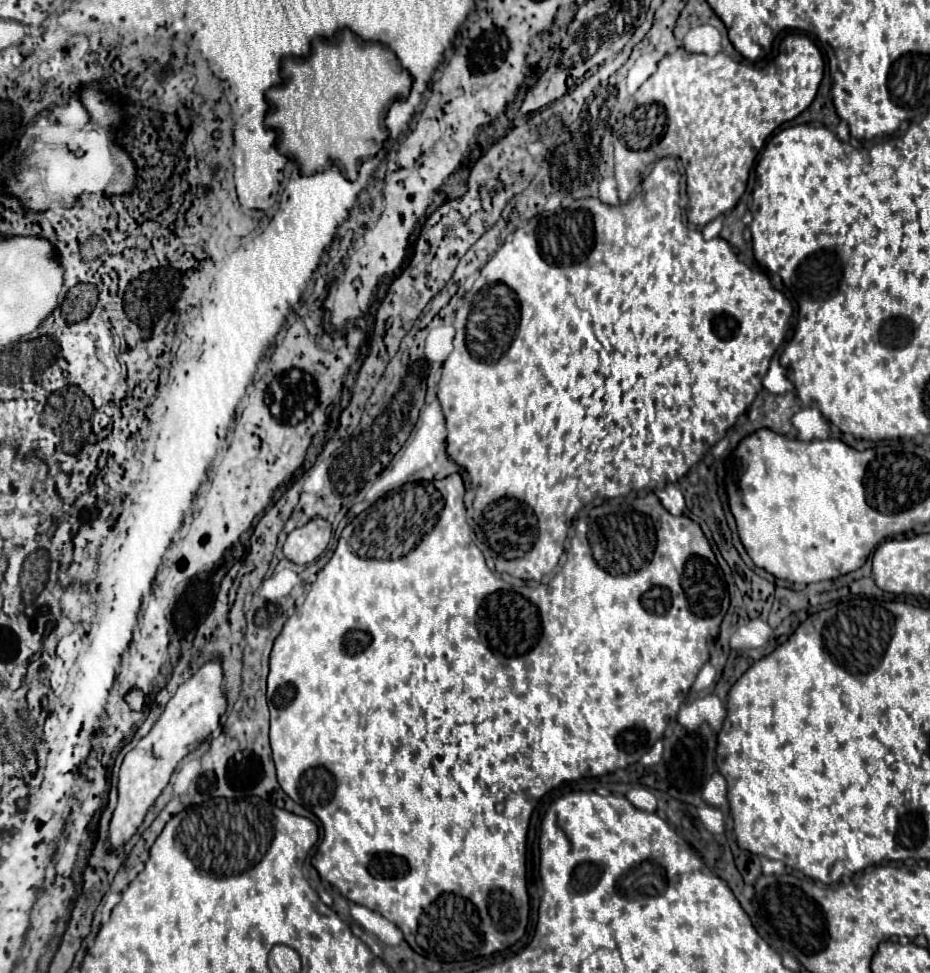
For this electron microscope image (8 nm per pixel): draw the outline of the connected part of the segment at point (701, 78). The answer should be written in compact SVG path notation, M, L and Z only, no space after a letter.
M789 34L781 44L787 46L787 57L776 57L771 64L763 68L733 62L723 52L715 56L705 56L705 54L689 54L687 50L679 48L677 52L665 56L659 62L657 72L635 92L635 102L665 104L667 118L679 112L677 118L683 118L687 122L687 130L689 130L689 144L687 144L689 160L685 164L687 196L689 196L687 218L693 226L703 228L707 222L715 220L717 216L737 206L739 198L747 188L751 166L759 150L763 148L765 140L781 124L797 118L805 108L809 108L809 104L817 96L825 68L819 48L807 36L801 34Z

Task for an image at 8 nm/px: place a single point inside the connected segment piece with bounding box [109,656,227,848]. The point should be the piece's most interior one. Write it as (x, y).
(193, 713)

